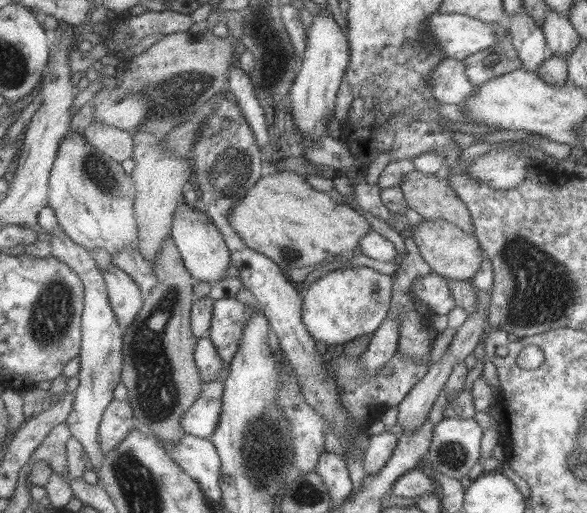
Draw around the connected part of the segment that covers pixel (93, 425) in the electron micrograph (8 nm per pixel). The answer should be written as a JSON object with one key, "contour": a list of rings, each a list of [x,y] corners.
{"contour":[[[47,206],[40,215],[40,224],[46,230],[44,239],[50,236],[50,245],[54,248],[54,255],[81,275],[85,281],[86,291],[86,311],[84,314],[84,351],[80,355],[82,358],[82,371],[80,374],[80,386],[77,389],[77,401],[75,409],[71,413],[68,421],[71,424],[74,437],[77,437],[86,448],[86,454],[91,457],[91,462],[98,471],[105,466],[107,454],[102,451],[102,440],[100,435],[101,424],[109,406],[115,401],[115,389],[119,383],[124,382],[124,368],[126,358],[124,344],[127,330],[123,329],[119,317],[113,308],[108,281],[105,272],[99,269],[95,260],[95,253],[89,248],[75,242],[69,232],[63,228],[59,222],[57,210],[53,206]]]}

